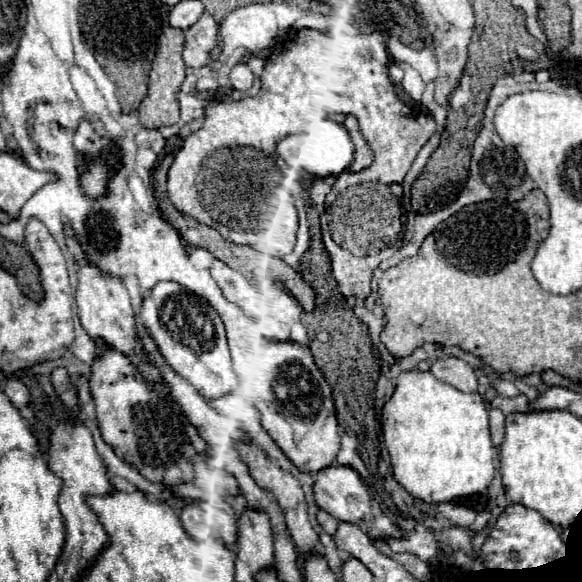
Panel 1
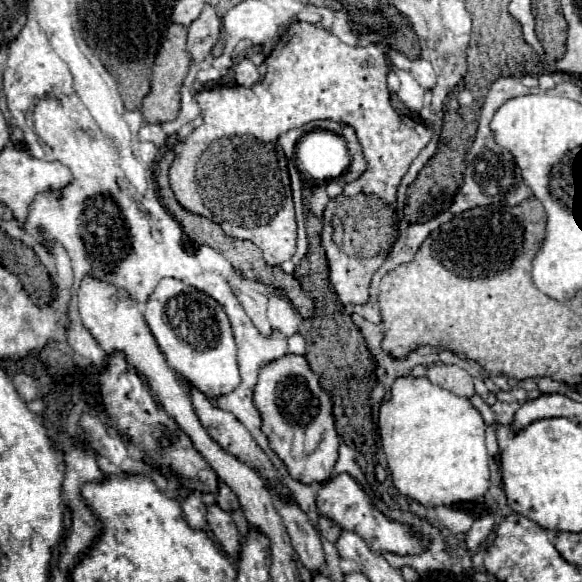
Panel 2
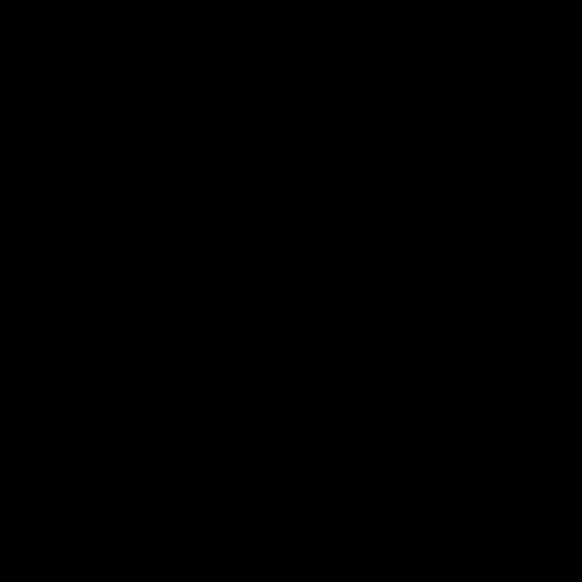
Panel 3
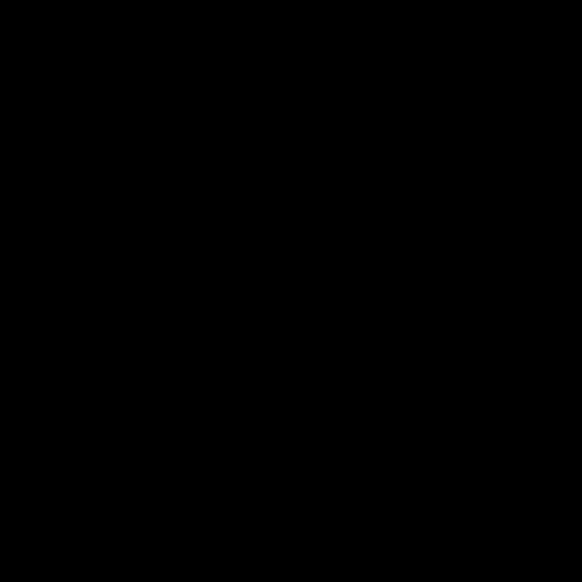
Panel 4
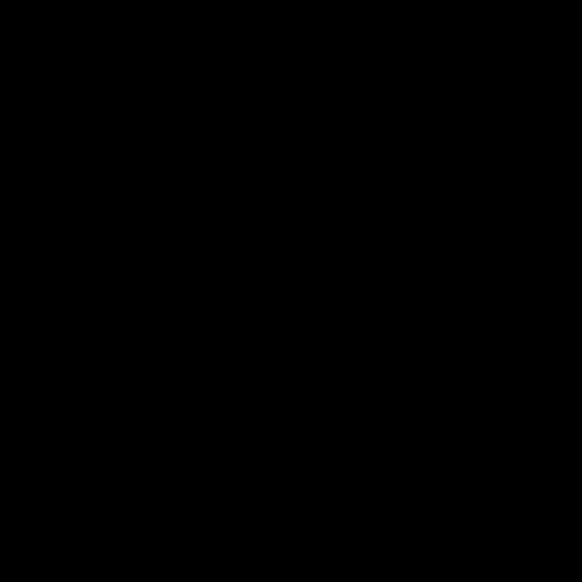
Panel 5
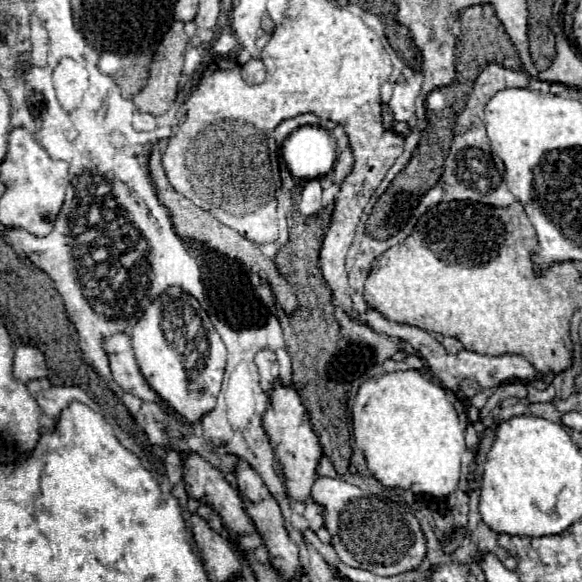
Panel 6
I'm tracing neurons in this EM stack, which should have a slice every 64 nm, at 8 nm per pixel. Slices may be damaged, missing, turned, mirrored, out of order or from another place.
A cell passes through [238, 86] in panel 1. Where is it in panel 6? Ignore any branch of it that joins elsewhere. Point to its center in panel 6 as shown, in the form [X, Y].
[253, 74]

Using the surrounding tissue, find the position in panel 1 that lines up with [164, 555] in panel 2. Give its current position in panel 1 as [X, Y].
[162, 562]

